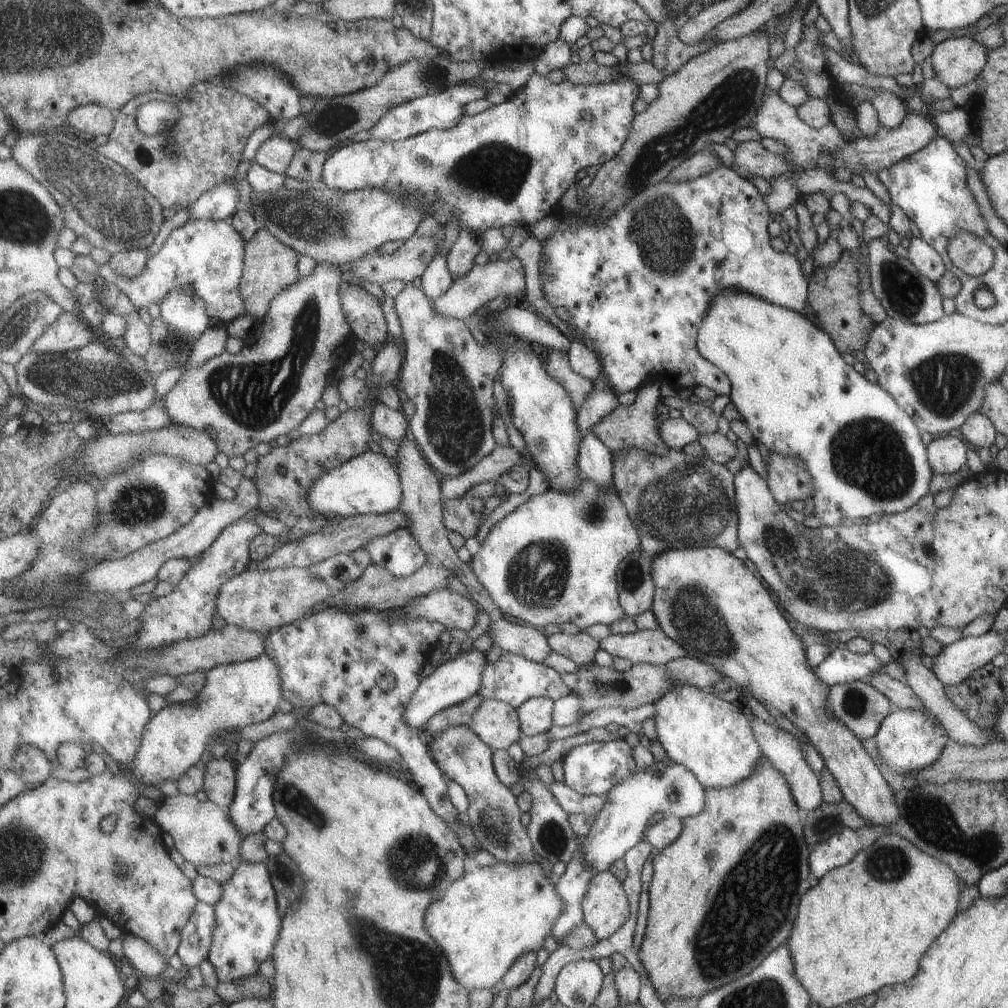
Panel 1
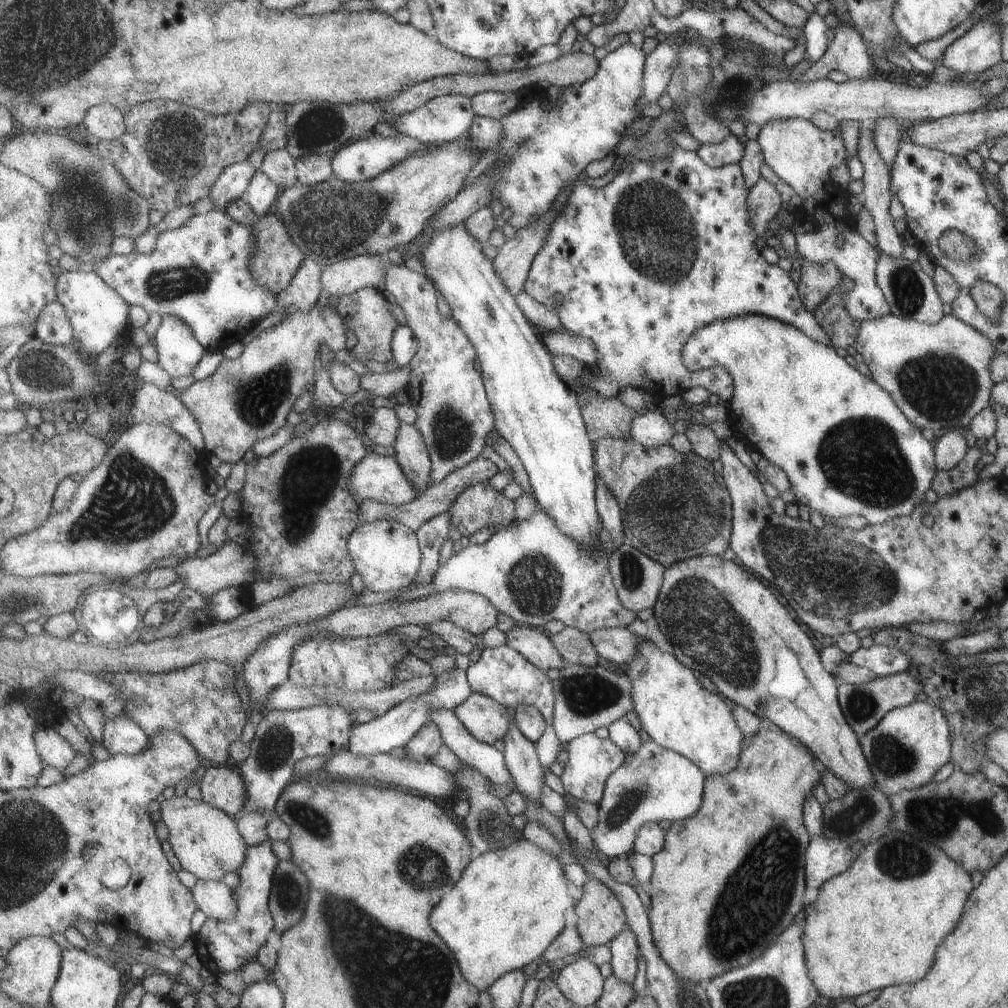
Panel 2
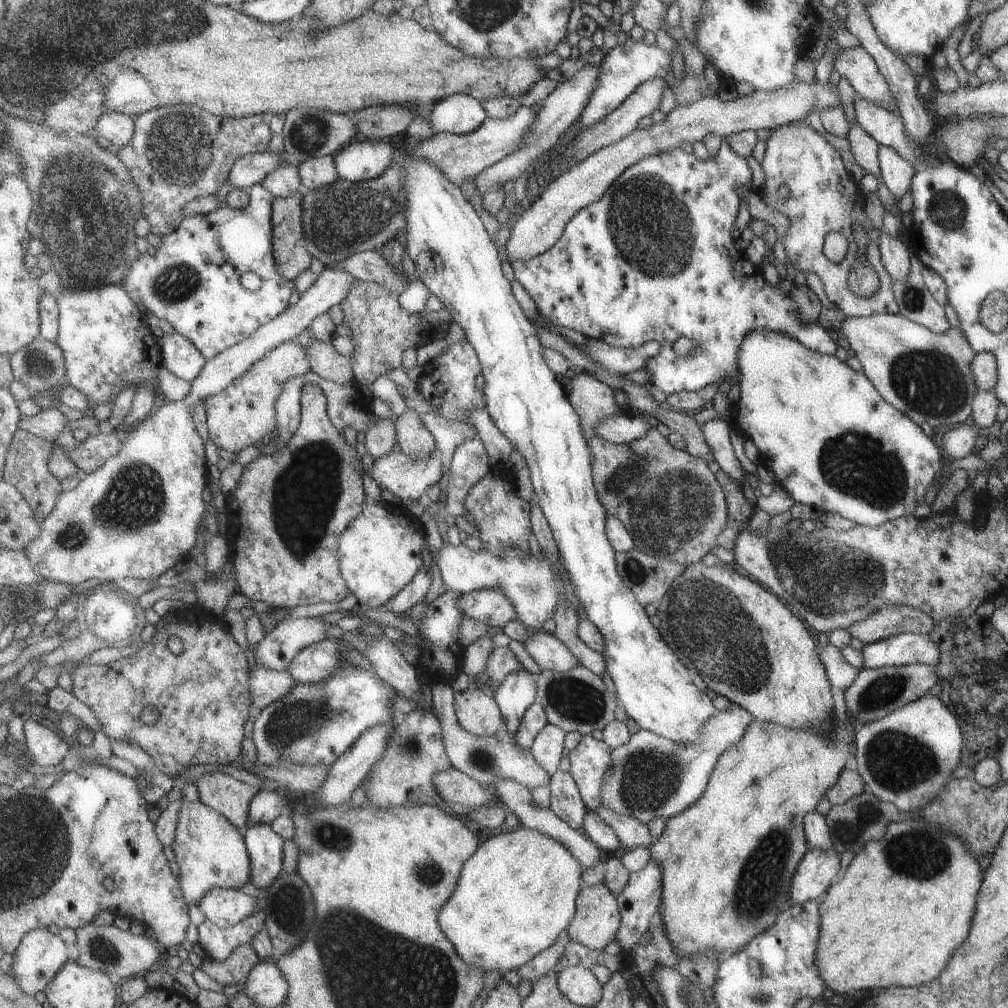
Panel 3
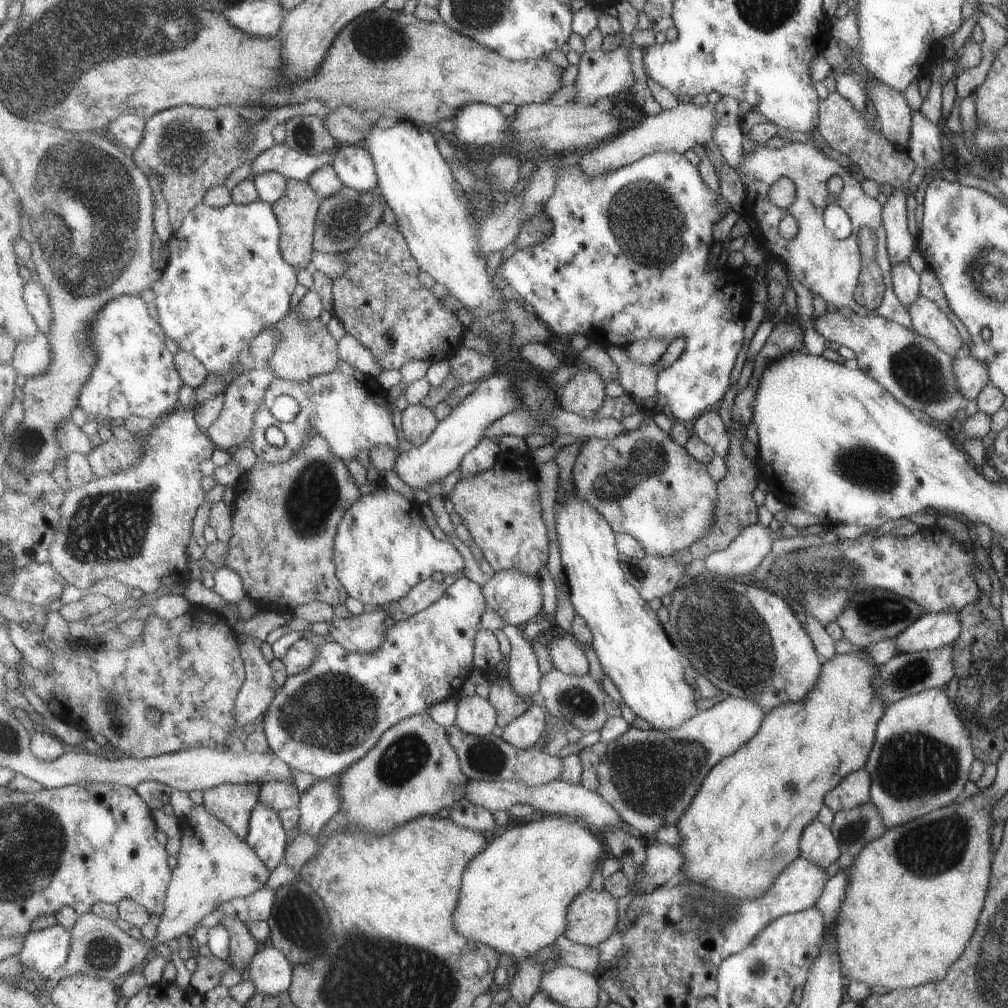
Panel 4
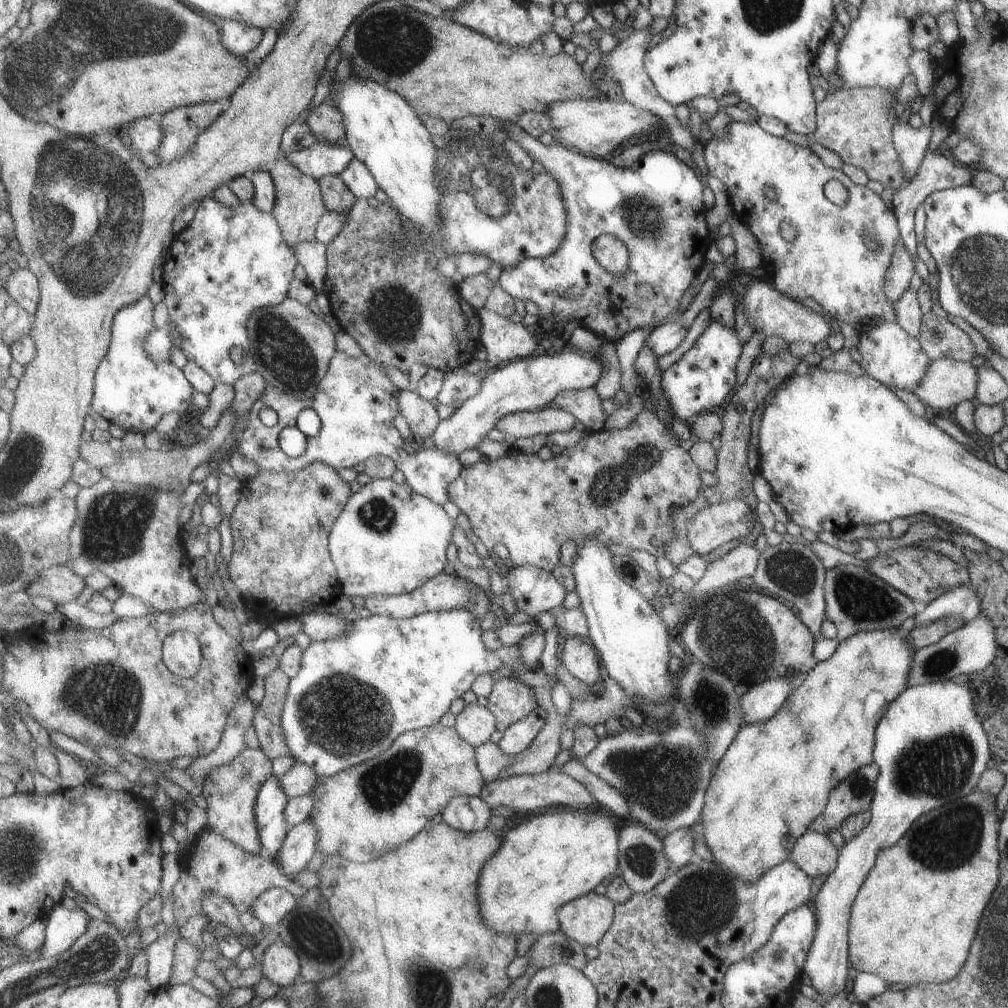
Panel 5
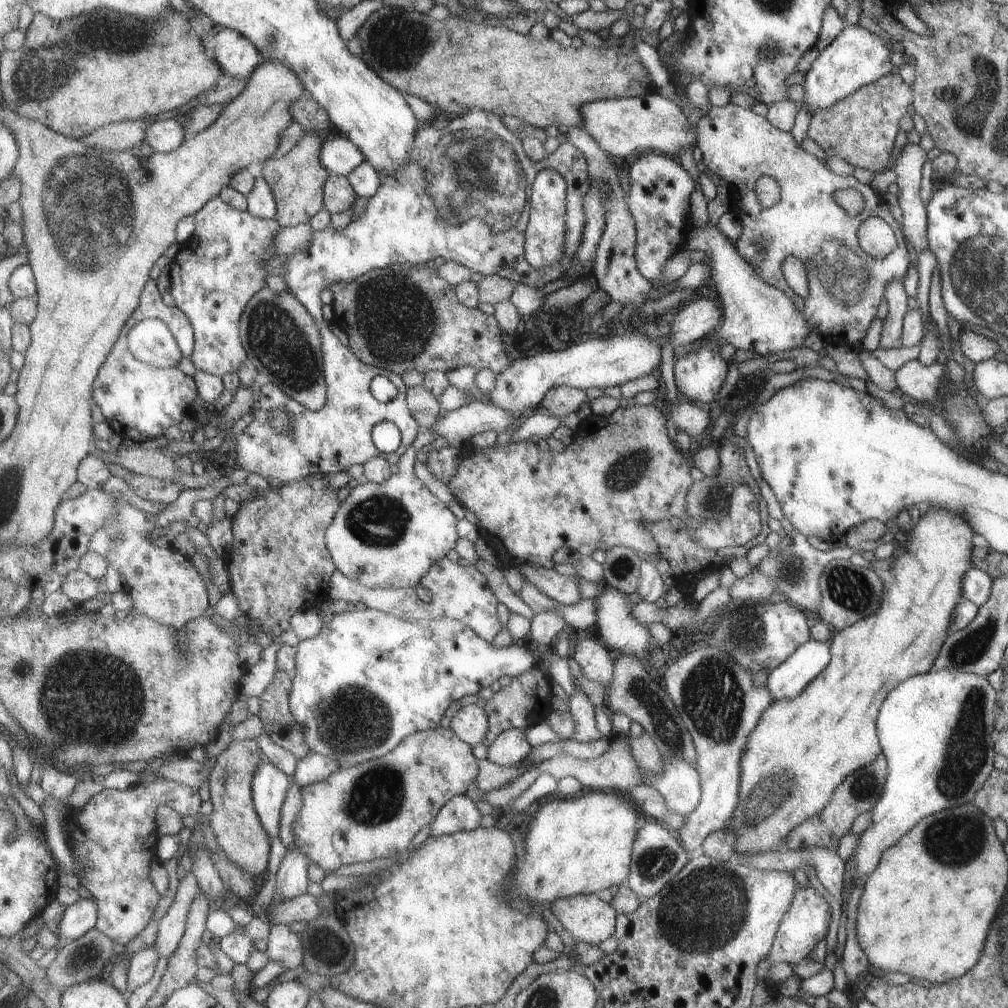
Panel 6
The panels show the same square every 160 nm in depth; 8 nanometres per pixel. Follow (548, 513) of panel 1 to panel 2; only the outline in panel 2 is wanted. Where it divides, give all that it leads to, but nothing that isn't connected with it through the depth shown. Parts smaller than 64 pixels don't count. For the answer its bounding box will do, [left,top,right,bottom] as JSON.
[428,507,636,635]

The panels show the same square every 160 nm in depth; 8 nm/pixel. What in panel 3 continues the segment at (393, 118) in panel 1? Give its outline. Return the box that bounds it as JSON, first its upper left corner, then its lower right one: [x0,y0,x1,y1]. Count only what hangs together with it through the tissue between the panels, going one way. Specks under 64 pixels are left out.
[420,93,487,135]

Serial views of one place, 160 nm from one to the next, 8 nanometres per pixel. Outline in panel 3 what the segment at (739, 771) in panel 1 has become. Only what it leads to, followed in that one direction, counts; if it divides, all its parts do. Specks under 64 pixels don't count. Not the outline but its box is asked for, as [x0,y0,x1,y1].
[404,159,718,743]

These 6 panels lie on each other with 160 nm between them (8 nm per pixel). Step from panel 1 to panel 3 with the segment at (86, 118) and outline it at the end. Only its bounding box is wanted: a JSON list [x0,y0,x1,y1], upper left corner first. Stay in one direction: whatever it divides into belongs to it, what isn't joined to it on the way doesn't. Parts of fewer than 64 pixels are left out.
[94,111,136,146]

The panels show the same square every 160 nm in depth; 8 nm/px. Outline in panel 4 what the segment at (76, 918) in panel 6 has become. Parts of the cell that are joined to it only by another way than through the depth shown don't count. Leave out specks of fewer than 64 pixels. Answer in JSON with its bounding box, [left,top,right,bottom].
[18,924,73,979]

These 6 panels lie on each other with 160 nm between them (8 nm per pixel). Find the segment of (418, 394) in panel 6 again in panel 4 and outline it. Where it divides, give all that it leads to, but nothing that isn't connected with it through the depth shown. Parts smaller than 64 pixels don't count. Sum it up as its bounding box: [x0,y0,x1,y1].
[401,403,440,447]

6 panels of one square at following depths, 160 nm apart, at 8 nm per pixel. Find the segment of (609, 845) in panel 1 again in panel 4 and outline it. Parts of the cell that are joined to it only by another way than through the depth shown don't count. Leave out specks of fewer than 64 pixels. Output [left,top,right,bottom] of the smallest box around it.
[597,696,765,838]

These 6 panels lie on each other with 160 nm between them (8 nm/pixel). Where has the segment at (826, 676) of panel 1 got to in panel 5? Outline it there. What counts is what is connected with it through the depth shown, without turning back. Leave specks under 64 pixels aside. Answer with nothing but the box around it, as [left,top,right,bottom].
[914,582,978,627]

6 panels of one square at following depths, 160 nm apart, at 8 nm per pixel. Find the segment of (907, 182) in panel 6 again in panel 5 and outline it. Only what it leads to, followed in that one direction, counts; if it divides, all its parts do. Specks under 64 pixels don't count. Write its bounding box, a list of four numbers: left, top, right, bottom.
[892,115,931,182]

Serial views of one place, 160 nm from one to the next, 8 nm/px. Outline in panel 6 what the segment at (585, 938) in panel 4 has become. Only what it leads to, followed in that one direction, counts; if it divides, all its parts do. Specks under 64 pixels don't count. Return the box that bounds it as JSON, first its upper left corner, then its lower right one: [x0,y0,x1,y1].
[550,893,616,945]

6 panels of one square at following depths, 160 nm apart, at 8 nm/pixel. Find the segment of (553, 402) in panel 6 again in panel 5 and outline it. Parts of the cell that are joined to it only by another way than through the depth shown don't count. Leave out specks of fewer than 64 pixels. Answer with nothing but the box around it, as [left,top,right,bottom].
[554,387,606,432]

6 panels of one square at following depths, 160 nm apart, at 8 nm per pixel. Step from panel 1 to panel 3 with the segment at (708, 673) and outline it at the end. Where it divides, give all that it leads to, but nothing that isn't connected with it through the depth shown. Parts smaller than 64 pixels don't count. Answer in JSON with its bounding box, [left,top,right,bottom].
[537,664,618,735]

